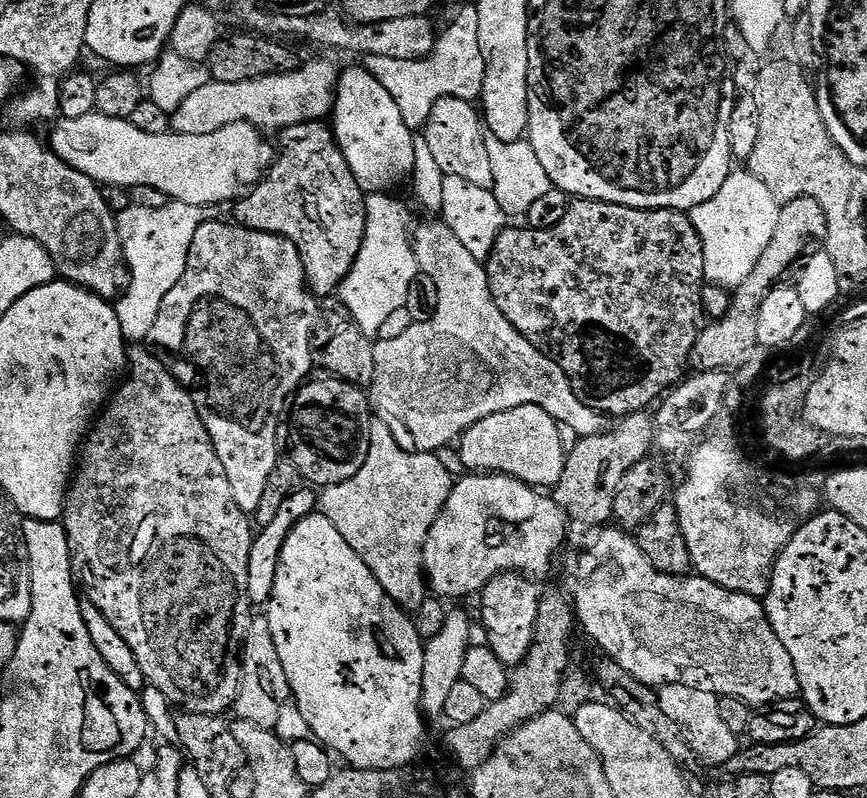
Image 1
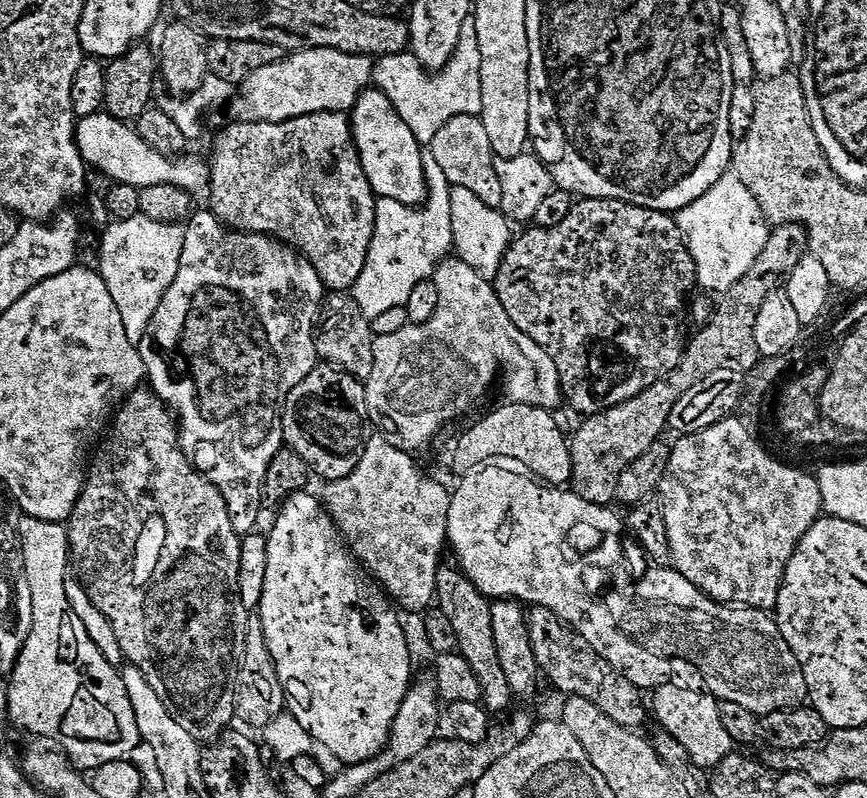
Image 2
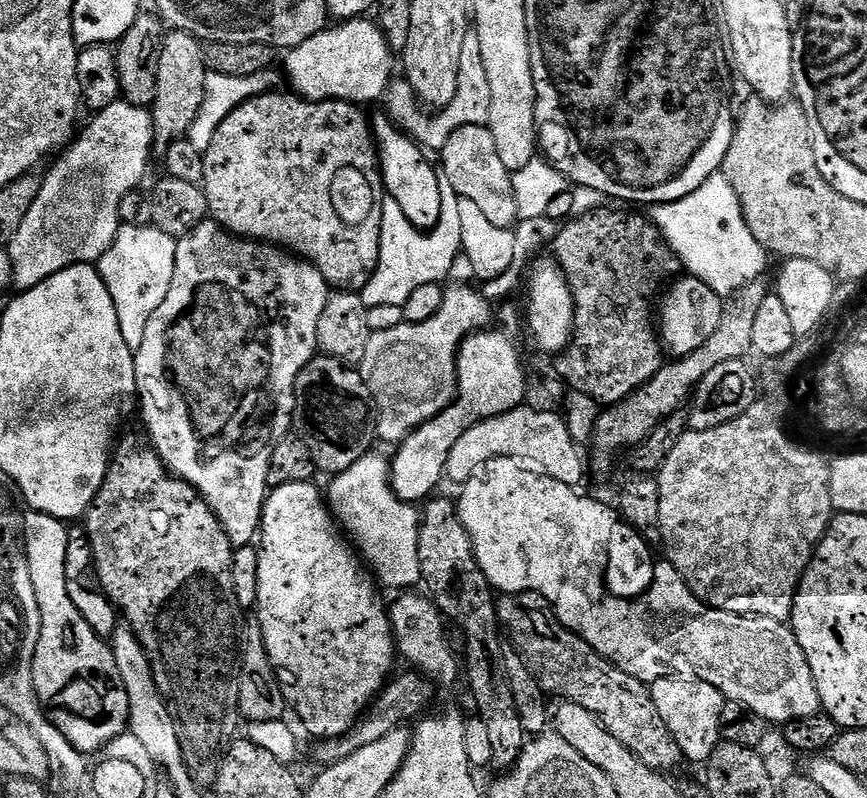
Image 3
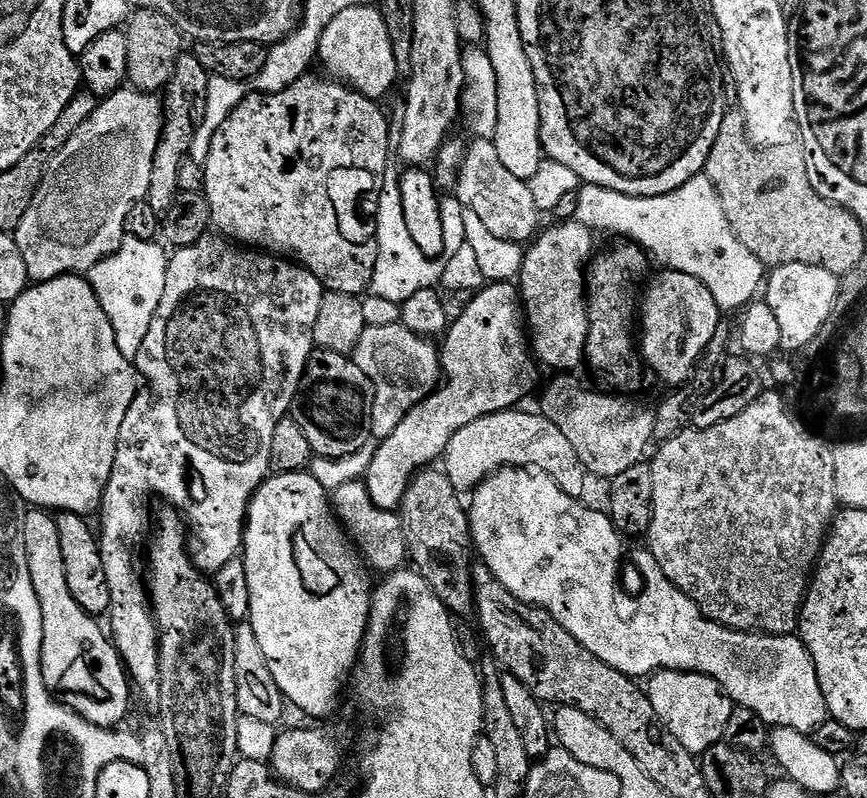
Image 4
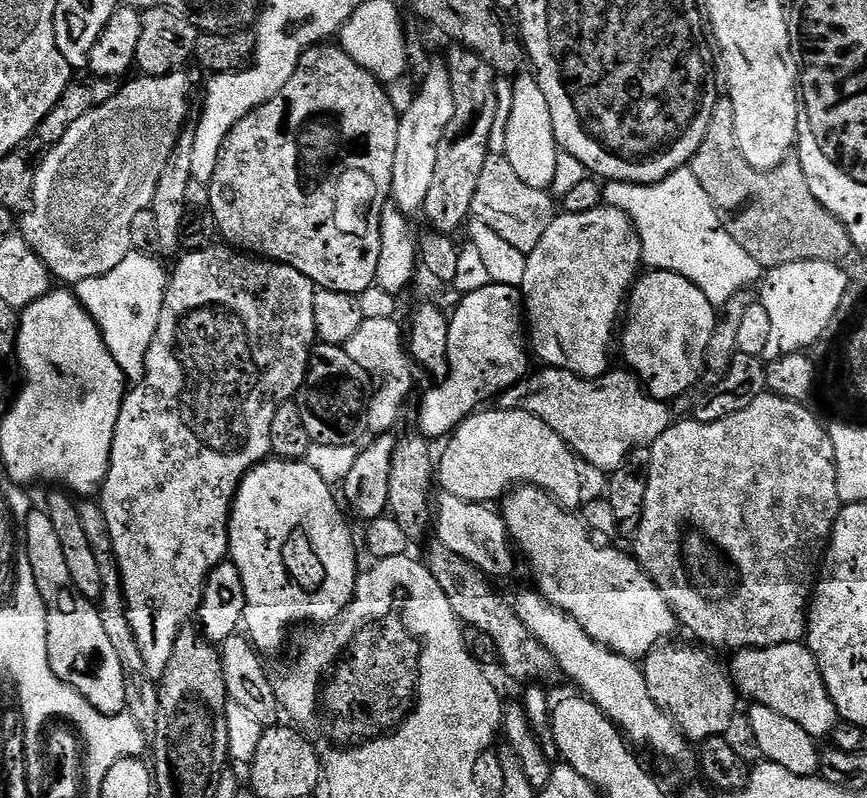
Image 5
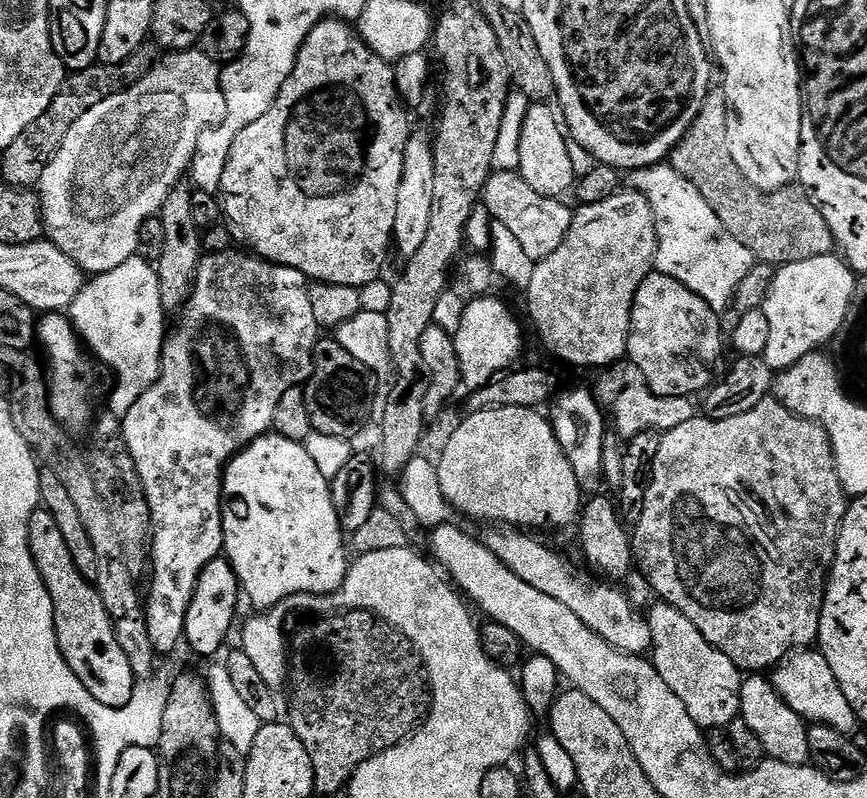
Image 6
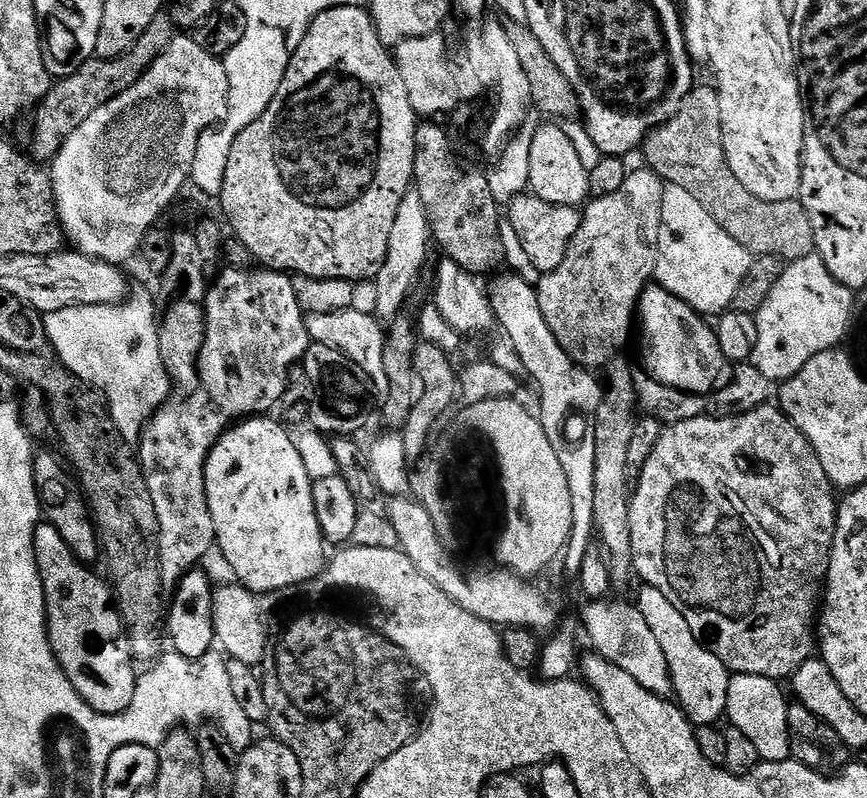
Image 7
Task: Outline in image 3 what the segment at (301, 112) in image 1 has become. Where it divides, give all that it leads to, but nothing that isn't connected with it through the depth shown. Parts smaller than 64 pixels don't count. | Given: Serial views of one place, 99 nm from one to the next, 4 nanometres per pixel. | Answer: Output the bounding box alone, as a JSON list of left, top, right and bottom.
[284,18,394,106]

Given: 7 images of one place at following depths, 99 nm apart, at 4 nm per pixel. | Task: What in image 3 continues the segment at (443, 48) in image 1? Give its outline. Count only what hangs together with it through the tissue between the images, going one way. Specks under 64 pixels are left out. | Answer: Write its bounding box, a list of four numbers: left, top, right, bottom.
[382,28,490,150]

